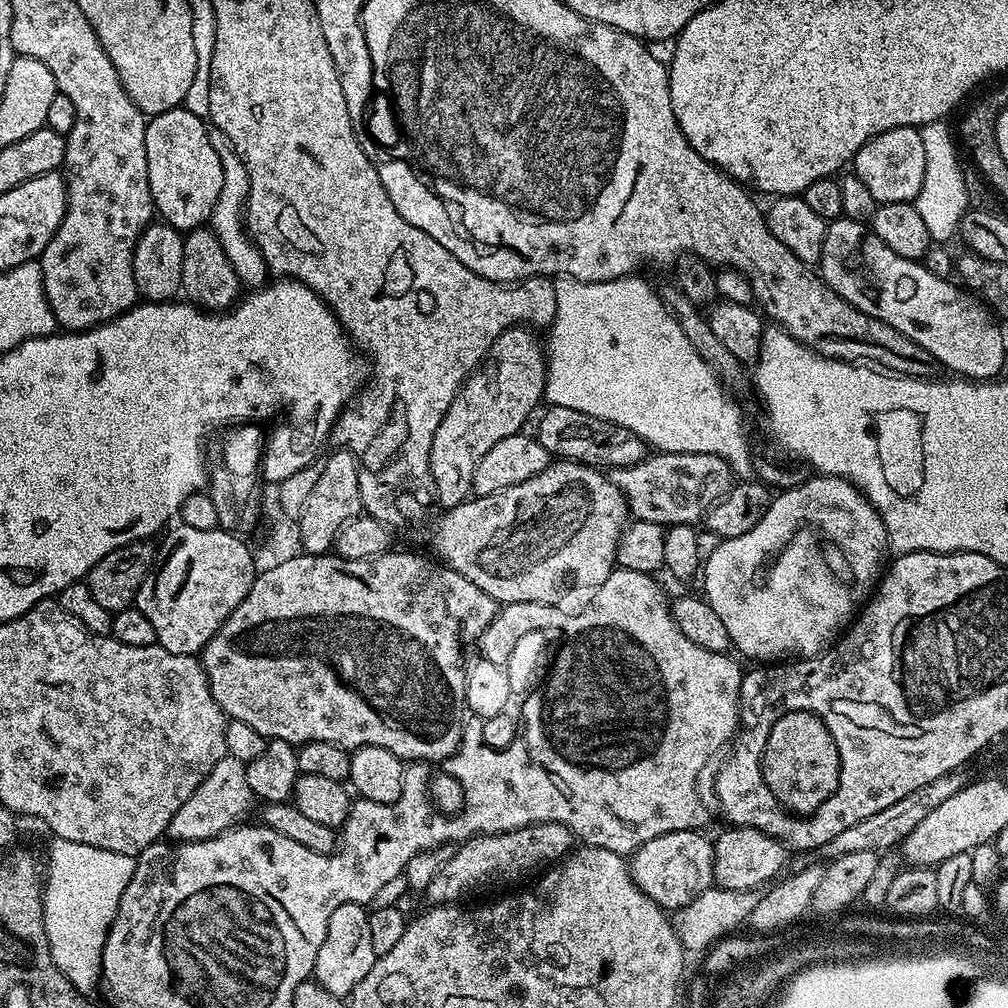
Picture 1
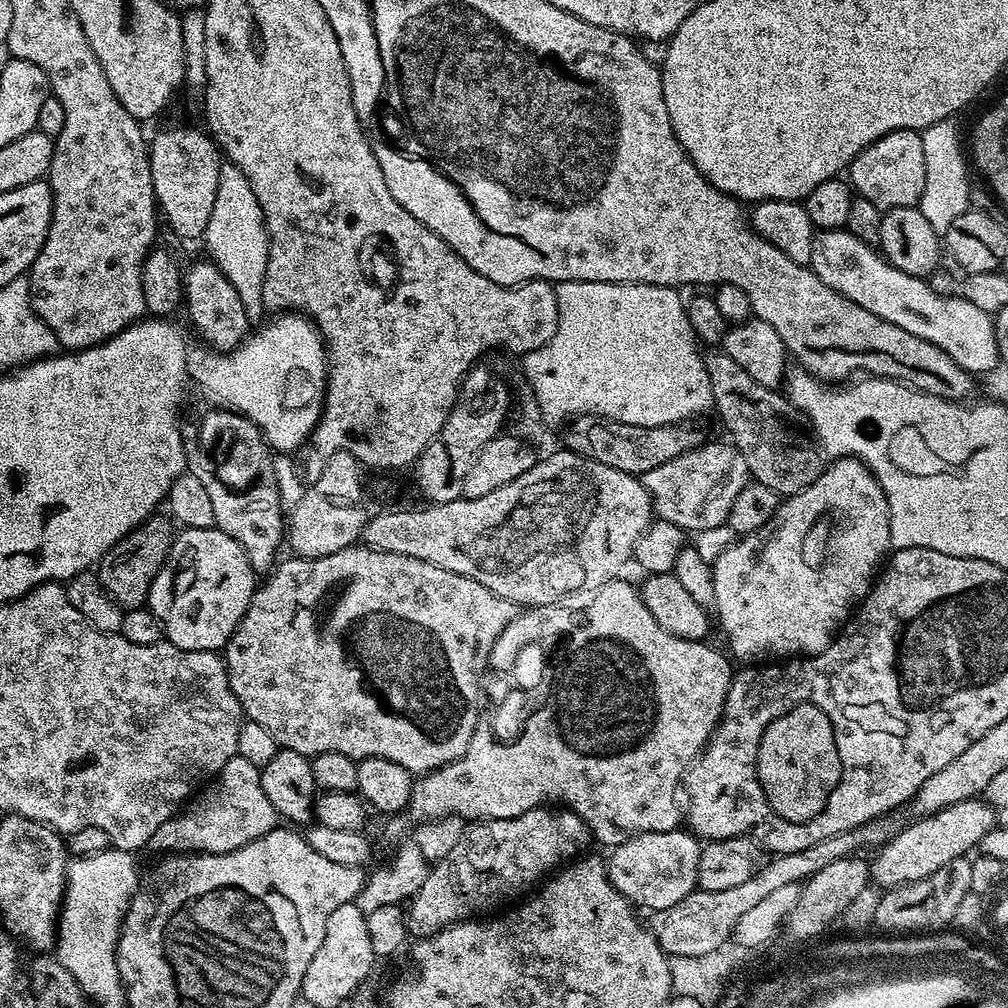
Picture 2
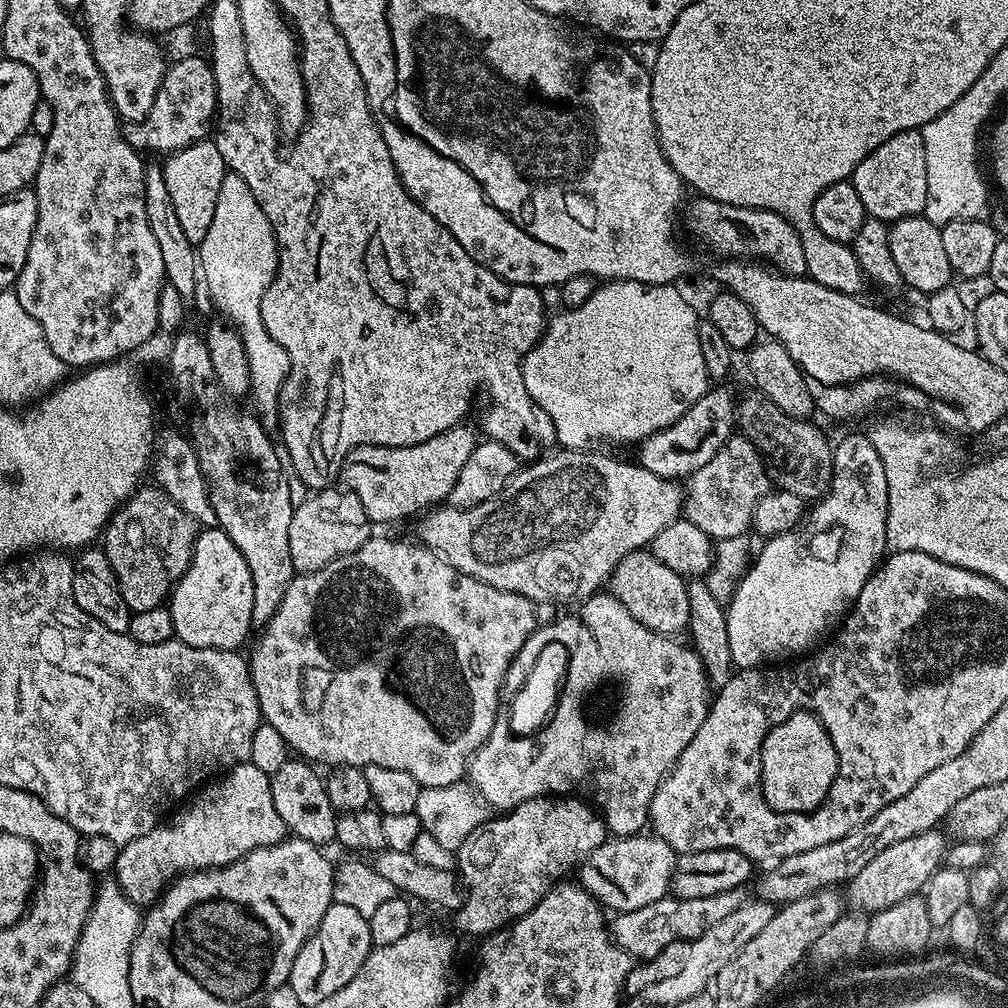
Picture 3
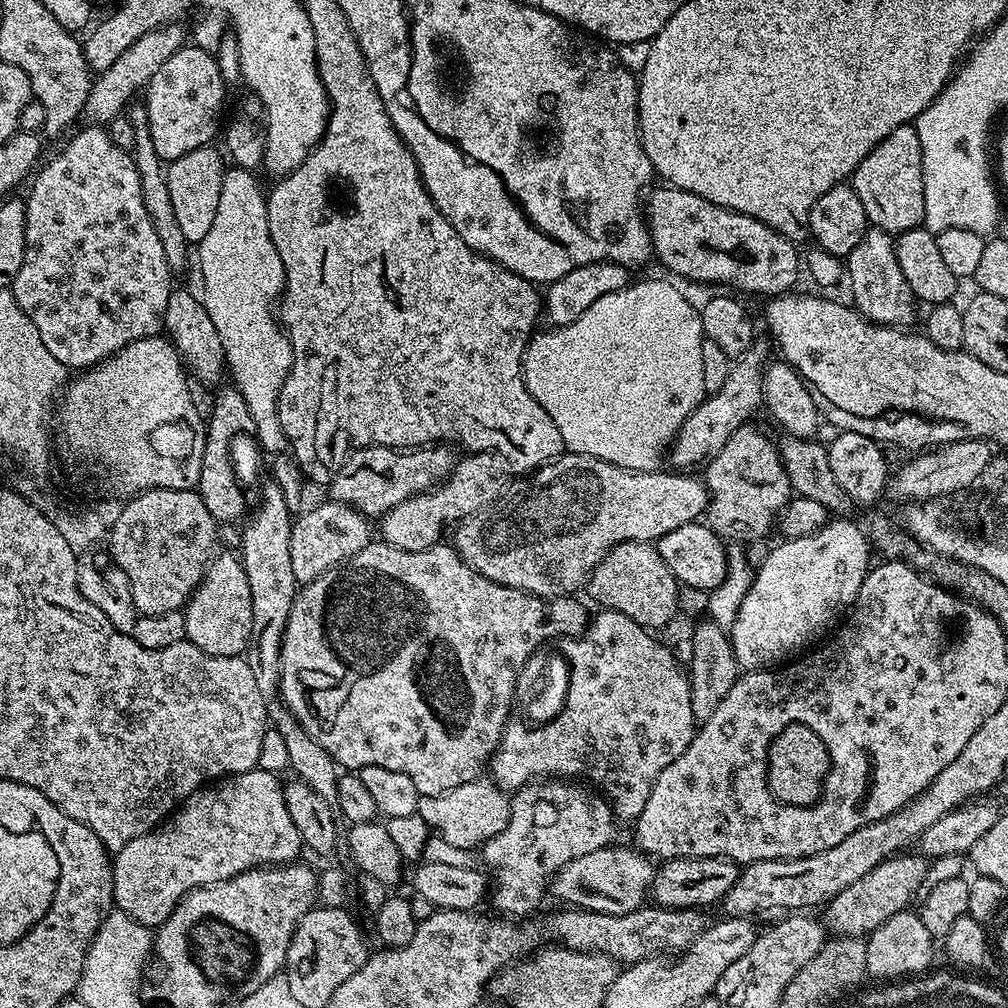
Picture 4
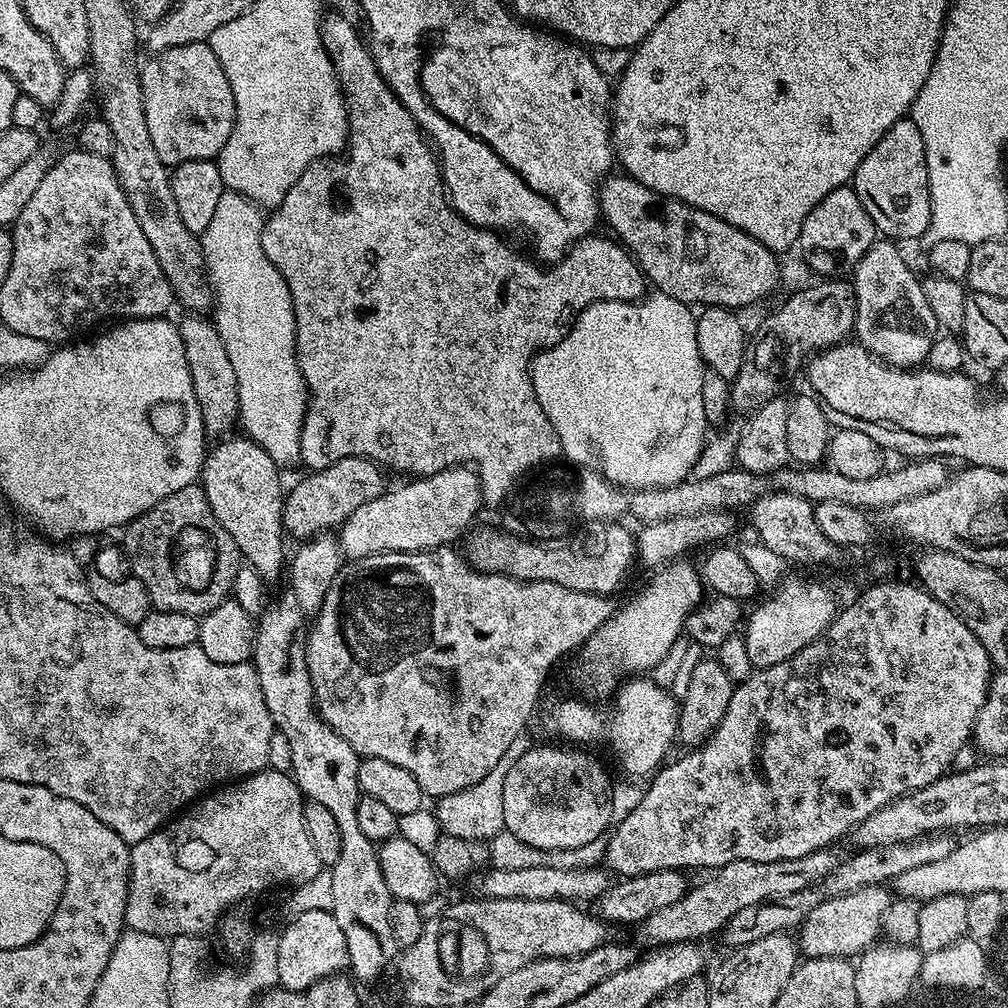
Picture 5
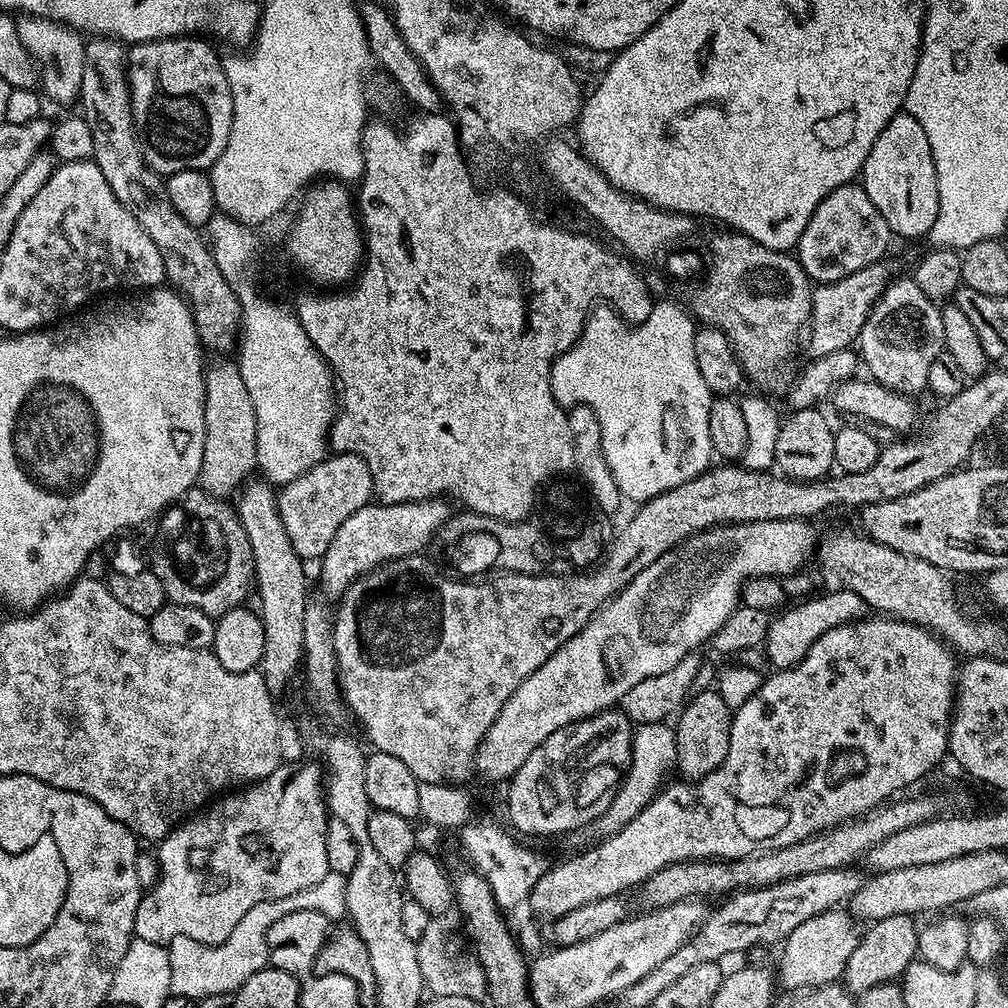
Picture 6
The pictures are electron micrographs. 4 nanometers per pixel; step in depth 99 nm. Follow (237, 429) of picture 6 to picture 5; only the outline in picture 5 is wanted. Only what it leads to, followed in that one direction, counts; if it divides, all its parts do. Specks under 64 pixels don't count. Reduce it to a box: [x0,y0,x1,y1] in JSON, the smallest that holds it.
[178,314,238,438]

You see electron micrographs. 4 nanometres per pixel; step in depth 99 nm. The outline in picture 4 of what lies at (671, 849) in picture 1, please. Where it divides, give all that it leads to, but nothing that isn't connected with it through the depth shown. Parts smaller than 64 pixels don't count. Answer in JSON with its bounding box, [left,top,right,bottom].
[551,847,654,916]

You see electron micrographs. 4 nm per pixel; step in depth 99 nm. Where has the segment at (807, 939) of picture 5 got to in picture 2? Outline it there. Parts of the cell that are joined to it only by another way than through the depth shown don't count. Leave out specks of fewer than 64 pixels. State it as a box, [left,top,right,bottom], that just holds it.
[871,798,997,890]

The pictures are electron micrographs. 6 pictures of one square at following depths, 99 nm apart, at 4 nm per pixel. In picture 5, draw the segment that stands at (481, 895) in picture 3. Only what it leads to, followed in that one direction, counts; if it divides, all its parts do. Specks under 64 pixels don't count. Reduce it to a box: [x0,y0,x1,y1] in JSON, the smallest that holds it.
[502,746,613,850]

